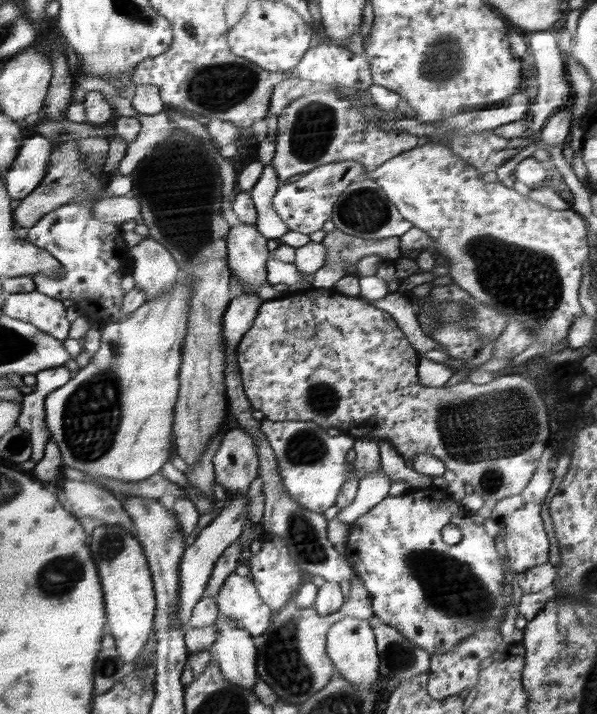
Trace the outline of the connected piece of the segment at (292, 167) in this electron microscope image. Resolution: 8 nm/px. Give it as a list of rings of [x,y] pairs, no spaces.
[[[340,85],[318,86],[312,92],[292,100],[277,116],[276,152],[272,165],[280,182],[289,182],[316,167],[340,161],[354,160],[370,173],[391,158],[414,149],[418,140],[414,134],[382,130],[360,113],[360,108],[370,100],[372,97],[367,90]]]

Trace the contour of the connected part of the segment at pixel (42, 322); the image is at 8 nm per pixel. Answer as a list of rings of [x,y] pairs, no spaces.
[[[40,291],[13,294],[3,310],[4,314],[29,322],[58,340],[68,338],[70,321],[66,320],[66,306],[60,299],[54,300]]]

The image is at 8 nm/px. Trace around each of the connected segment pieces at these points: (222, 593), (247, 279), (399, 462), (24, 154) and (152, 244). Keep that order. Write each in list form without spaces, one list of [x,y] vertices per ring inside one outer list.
[[[235,572],[220,587],[215,603],[224,617],[232,617],[238,627],[257,638],[266,632],[275,613],[260,597],[255,584]]]
[[[238,224],[227,234],[227,258],[231,276],[244,286],[244,295],[254,294],[267,282],[267,262],[271,252],[266,247],[267,238],[256,226]]]
[[[382,440],[378,444],[381,467],[390,476],[391,482],[406,481],[412,489],[432,485],[434,478],[419,474],[413,468],[404,465],[404,458],[396,453],[396,448],[390,442]]]
[[[37,133],[23,141],[19,157],[5,181],[12,199],[26,198],[44,178],[52,154],[52,141]]]
[[[149,236],[145,237],[144,240],[129,249],[129,254],[132,264],[131,275],[134,278],[135,288],[142,290],[146,294],[146,301],[166,294],[174,286],[176,276],[180,272],[180,265],[159,242]]]

